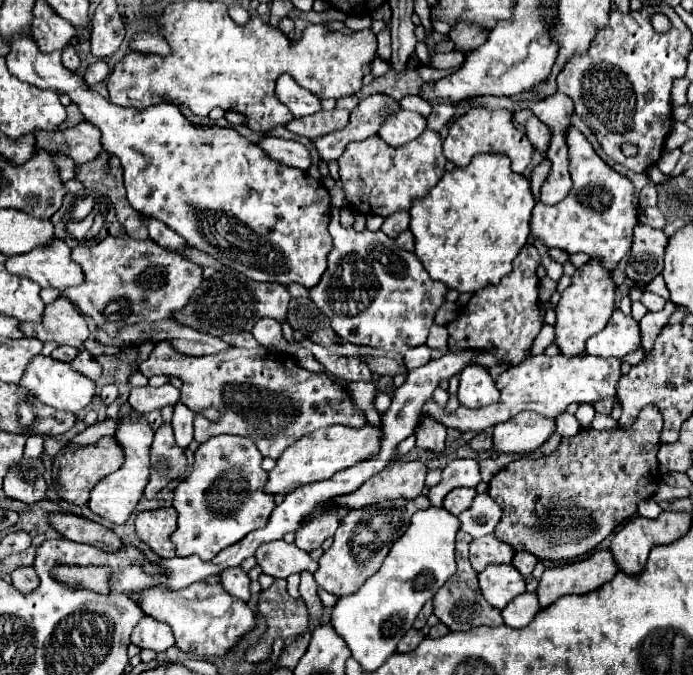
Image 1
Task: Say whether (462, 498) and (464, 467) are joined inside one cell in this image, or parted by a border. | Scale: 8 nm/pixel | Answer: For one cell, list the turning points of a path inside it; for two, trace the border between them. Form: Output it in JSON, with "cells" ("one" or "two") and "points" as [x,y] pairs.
{"cells":"two","points":[[442,507],[443,499],[446,497],[446,494],[450,493],[450,490],[458,489],[459,487],[476,489]]}

